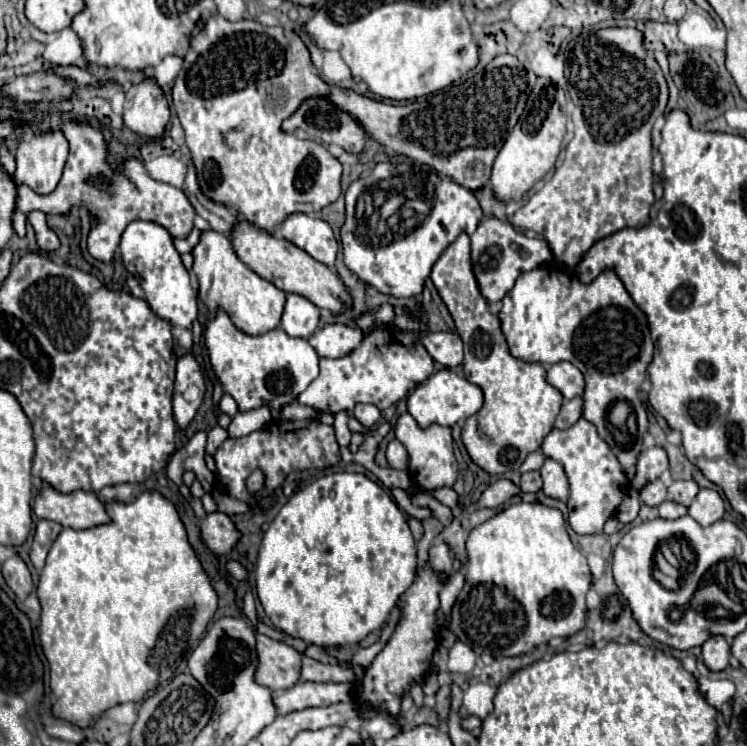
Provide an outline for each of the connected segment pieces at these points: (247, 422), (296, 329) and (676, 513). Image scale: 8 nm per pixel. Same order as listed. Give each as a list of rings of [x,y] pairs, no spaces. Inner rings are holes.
[[[263,406],[259,410],[247,410],[247,412],[237,412],[229,424],[229,436],[239,438],[243,434],[251,434],[255,430],[261,430],[263,426],[269,424],[269,414],[273,416],[271,406]]]
[[[287,294],[281,328],[289,336],[307,338],[319,326],[319,308],[299,294]]]
[[[665,500],[657,510],[663,518],[681,518],[681,516],[687,514],[687,508],[683,504],[677,504],[677,502],[671,502],[671,500]]]

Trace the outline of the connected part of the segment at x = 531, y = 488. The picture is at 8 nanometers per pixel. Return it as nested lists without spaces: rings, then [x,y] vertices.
[[[525,472],[525,474],[521,474],[519,486],[521,486],[523,492],[539,492],[541,486],[543,486],[539,472]]]

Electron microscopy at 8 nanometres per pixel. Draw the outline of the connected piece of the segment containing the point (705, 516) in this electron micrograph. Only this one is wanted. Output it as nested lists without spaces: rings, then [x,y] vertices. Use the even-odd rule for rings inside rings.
[[[701,488],[689,506],[689,516],[697,520],[701,526],[711,526],[713,522],[721,520],[723,512],[723,498],[719,496],[719,492],[709,488]]]

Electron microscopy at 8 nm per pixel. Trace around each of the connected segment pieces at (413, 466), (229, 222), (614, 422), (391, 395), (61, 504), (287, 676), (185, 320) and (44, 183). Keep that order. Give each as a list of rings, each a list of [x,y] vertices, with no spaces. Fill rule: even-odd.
[[[403,414],[397,420],[395,426],[395,436],[397,440],[405,446],[409,454],[409,474],[411,478],[425,490],[435,490],[443,486],[453,486],[459,474],[457,460],[453,456],[453,438],[451,438],[451,428],[433,424],[429,428],[421,428],[411,414]]]
[[[189,164],[189,172],[187,172],[187,180],[185,180],[185,196],[189,198],[189,202],[193,204],[193,208],[197,210],[197,214],[201,218],[205,218],[205,220],[211,222],[213,230],[223,232],[223,234],[231,234],[233,224],[239,220],[237,212],[231,210],[231,208],[227,208],[227,206],[223,206],[223,204],[219,204],[219,202],[209,200],[201,192],[193,164]]]
[[[535,268],[523,272],[501,300],[499,318],[515,358],[541,364],[567,360],[583,372],[583,418],[597,426],[599,436],[609,444],[627,478],[633,480],[643,434],[649,428],[647,412],[639,400],[639,386],[653,360],[653,340],[647,316],[633,302],[619,276],[607,268],[587,286],[559,270]]]
[[[417,306],[419,332],[397,330],[397,326],[385,324],[363,336],[361,344],[341,358],[319,358],[321,374],[307,386],[305,392],[297,396],[299,404],[313,406],[319,412],[353,412],[359,402],[375,404],[379,410],[387,410],[407,396],[417,384],[433,374],[435,360],[425,350],[421,336],[429,334],[427,314],[423,306]]]
[[[43,486],[35,496],[33,512],[37,518],[59,522],[63,528],[93,528],[109,522],[105,506],[93,492],[75,490],[69,494],[61,494],[53,486]]]
[[[257,634],[257,654],[259,670],[255,680],[271,690],[287,690],[295,686],[301,678],[301,654],[269,636]]]
[[[137,220],[125,228],[119,248],[126,270],[141,278],[141,288],[151,310],[171,324],[191,328],[191,322],[197,318],[197,294],[191,288],[189,272],[181,264],[181,254],[173,246],[173,236],[155,222]]]
[[[51,130],[43,134],[33,134],[29,138],[23,138],[17,146],[17,172],[15,172],[15,182],[29,186],[37,194],[49,194],[55,190],[59,184],[59,178],[63,174],[63,166],[67,160],[69,152],[69,142],[63,136],[61,130]]]

